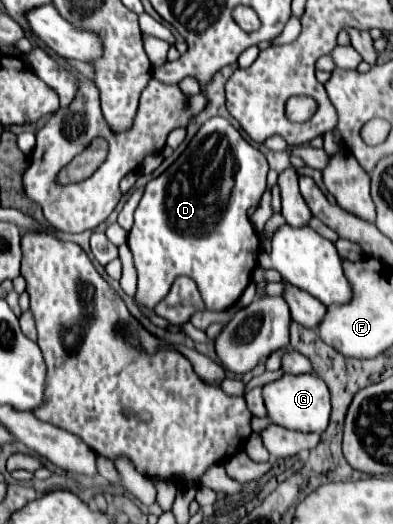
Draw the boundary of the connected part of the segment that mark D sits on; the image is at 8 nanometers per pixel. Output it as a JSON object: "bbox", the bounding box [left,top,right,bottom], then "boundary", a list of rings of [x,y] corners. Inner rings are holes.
{"bbox":[128,115,266,311],"boundary":[[[218,115],[208,119],[188,143],[184,153],[160,177],[146,185],[142,201],[134,213],[128,247],[134,255],[134,267],[138,273],[136,301],[152,309],[168,295],[176,277],[188,275],[196,281],[198,291],[210,311],[224,311],[232,307],[252,281],[252,273],[258,265],[260,237],[248,219],[248,209],[260,203],[266,189],[266,173],[266,157],[252,147],[228,123],[228,119]]]}

